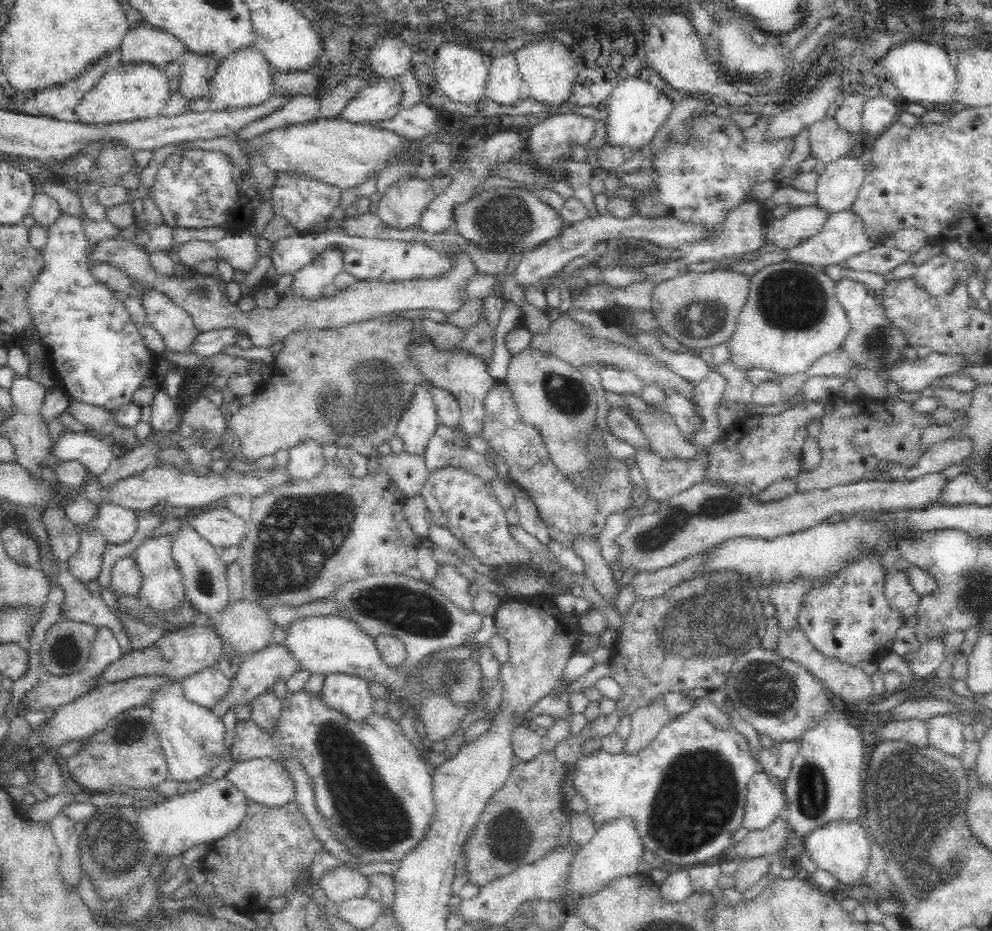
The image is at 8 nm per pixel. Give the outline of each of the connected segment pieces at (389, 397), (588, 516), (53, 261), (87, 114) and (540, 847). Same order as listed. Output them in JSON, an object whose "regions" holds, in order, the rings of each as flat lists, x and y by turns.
{"regions":[[[392,315,386,317,376,317,372,320,352,323,340,328,324,329,324,330,305,330,302,332,295,332,293,335,286,337,283,340,283,348,278,353,272,364,276,364,276,368,282,370,282,378,288,382,288,384,268,384,268,390,272,388,272,392,258,392,250,404,247,406,241,406,233,415,228,415,228,426,233,429,235,435,238,436,240,441,241,451,239,456,246,458,250,461,253,458,260,458,265,455,275,455,280,450,292,451,295,446,301,445,304,441,316,441,321,447,326,446,328,442,336,444,337,448,349,446,355,452,358,452,361,456,366,458,372,456,374,452,378,452,378,446,388,442,395,437,395,428,402,418,402,415,406,412,408,406,413,401,416,389,421,387,426,381,421,371,421,365,419,360,415,358,413,354,413,347,410,336,412,334,412,320,410,319,397,319]],[[498,382,488,390,485,396,484,406,485,425,481,438,486,440,489,446,496,448,496,451,504,457,509,468,509,477,518,482,518,485,524,488,524,490,528,491,528,495,530,495,530,498,534,501,538,509,540,518,546,523,550,538,559,541,562,546,570,547,570,538,572,538,573,533,586,533,593,536,600,535,608,516,610,516,612,512,623,512,627,507,637,504,635,500,635,486,629,476,630,464,628,461,610,460,610,463,612,463,608,466,610,476,608,476,608,480,606,480,604,486,598,486,598,488,596,488,596,497,585,496,573,482,565,478,562,474,559,474,558,470,556,470,550,461,550,457,547,454,544,443,542,443,542,439,540,439,538,431,526,425,522,420,521,414,515,405,513,394,506,382]],[[62,215,47,232,47,243,41,250,42,270,26,286,24,302,30,313,30,324,34,335,44,347,44,360,48,376,54,386,62,388,67,396,76,402,100,407,109,413,125,404,132,403,132,396,148,378,156,379,156,364,161,356,148,348,142,336,143,324,137,322,126,310,128,296,118,293,107,282,100,282,91,269,90,243,85,239,80,219]],[[148,63,110,68,102,80,75,108,78,121,86,125,114,125,147,118,163,117,171,96,169,78,164,71]],[[541,751,536,758,514,766,496,794,488,802,474,826,475,833,467,844,467,870,470,884,478,887,510,874,525,864,534,864,558,849,570,844,570,821,562,814,560,780,567,773,553,751]]]}

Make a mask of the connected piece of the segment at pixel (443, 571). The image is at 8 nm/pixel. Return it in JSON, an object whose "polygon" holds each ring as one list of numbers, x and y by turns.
{"polygon":[[443,564,437,568,434,586,449,602,464,611,473,611,473,596,470,582,456,571,453,564]]}

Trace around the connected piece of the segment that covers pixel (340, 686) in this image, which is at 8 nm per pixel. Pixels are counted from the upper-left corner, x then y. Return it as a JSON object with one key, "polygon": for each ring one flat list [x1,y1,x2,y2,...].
{"polygon":[[327,674,322,689,316,695,322,705,358,725,365,725,363,722,374,713,374,698,369,684,354,675]]}

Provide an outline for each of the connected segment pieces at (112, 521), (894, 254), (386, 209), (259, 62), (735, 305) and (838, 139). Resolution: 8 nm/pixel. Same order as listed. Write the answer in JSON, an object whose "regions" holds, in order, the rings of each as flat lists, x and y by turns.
{"regions":[[[102,503,97,507,90,526,110,544,124,544,134,537,139,522,135,510,117,503]],[[890,243,880,244,846,258,841,266,856,272,860,270,860,272,874,272,884,276,906,263,909,256,908,253,895,249]],[[400,179,392,183,377,204,377,215,388,227,408,230,419,226,422,215,436,196,432,182]],[[259,49,242,50,231,54,218,65,210,79,210,88,209,99,216,102,220,112,265,105,274,94,271,66]],[[736,271,690,272,663,280,652,289,652,311,668,335,693,349,730,340,734,322,747,300,749,276]],[[832,117,812,124,807,131,808,156,824,164,846,157,850,148,864,137,863,134,852,137,844,133]]]}

